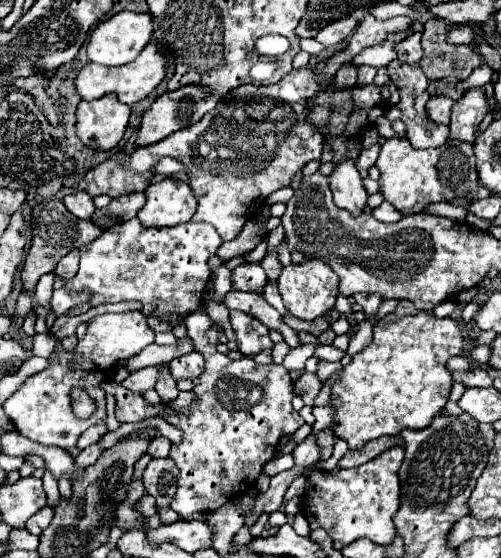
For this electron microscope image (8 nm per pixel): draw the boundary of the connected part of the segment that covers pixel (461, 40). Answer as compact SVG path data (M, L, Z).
M459 26L459 28L451 28L447 40L451 44L469 44L473 38L473 30L467 28L467 26Z

